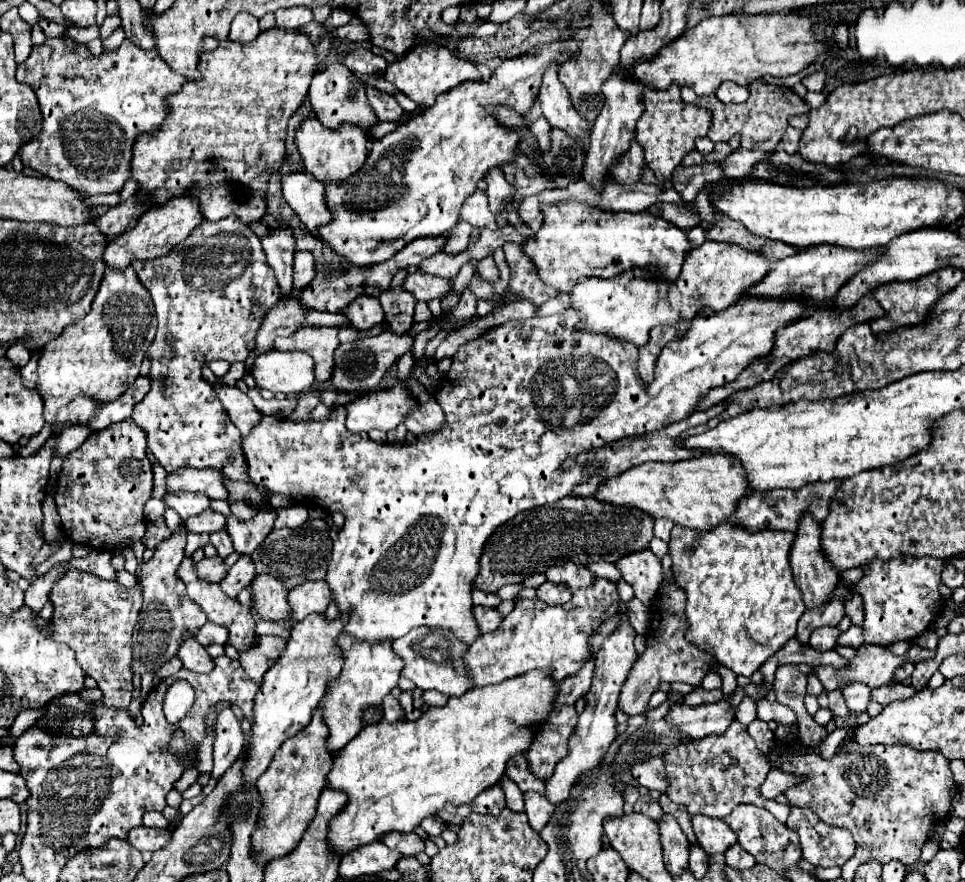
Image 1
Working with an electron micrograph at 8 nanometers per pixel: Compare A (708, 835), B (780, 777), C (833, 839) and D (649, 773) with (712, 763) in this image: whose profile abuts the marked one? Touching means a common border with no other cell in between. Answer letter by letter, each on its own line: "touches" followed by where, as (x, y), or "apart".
A: touches (708, 816)
B: touches (762, 784)
C: touches (788, 814)
D: touches (665, 773)

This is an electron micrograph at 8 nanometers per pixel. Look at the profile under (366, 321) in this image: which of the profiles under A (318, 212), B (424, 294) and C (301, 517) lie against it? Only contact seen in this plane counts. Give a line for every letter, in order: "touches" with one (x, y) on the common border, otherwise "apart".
A: apart
B: apart
C: apart

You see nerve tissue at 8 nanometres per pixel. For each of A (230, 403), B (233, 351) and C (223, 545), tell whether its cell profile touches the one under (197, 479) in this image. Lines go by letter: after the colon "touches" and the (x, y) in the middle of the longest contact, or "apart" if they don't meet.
A: apart
B: touches (199, 468)
C: apart

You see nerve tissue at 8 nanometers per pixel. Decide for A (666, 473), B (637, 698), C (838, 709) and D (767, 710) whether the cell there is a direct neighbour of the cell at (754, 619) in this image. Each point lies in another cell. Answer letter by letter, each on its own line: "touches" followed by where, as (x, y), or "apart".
A: touches (700, 530)
B: touches (689, 623)
C: apart
D: apart

